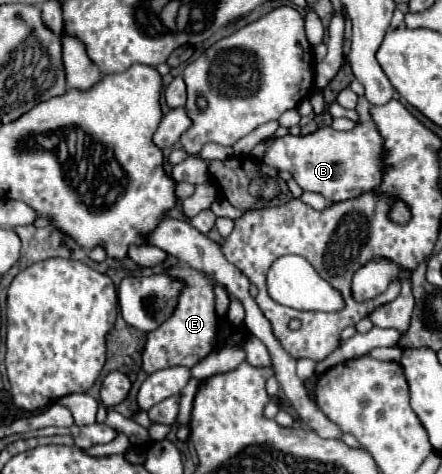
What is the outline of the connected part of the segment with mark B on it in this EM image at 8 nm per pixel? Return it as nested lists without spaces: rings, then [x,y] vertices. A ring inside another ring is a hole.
[[[367,117],[365,121],[359,121],[355,129],[351,131],[335,131],[333,127],[321,127],[311,135],[305,137],[293,137],[285,135],[283,139],[271,141],[269,149],[263,157],[263,163],[269,167],[275,167],[279,171],[289,171],[297,185],[303,191],[321,193],[329,201],[347,201],[353,197],[359,197],[365,191],[373,191],[379,185],[379,163],[383,163],[383,139],[375,127],[375,123]]]

